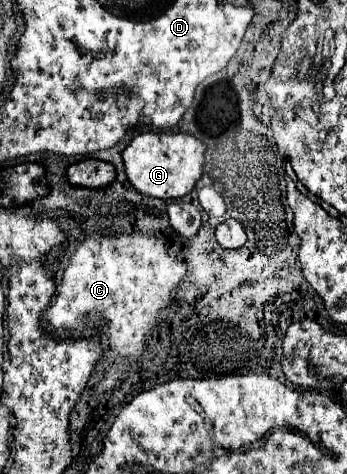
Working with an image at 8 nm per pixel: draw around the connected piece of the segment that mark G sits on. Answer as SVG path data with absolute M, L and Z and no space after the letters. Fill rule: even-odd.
M143 132L127 144L121 156L125 164L125 174L137 192L161 200L171 200L181 198L195 188L203 172L203 154L205 144L201 144L201 140L191 134Z

